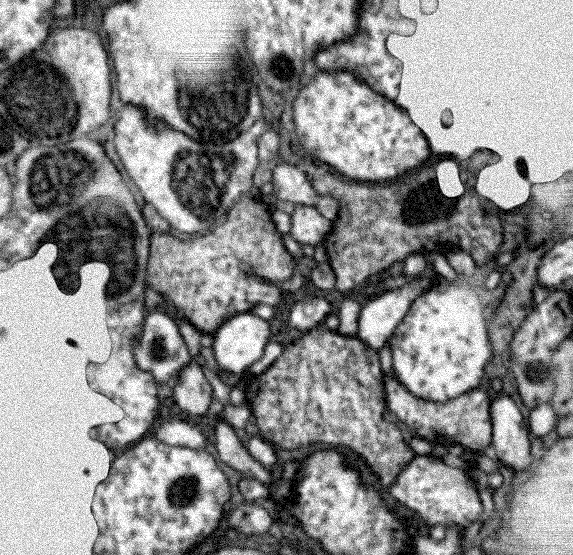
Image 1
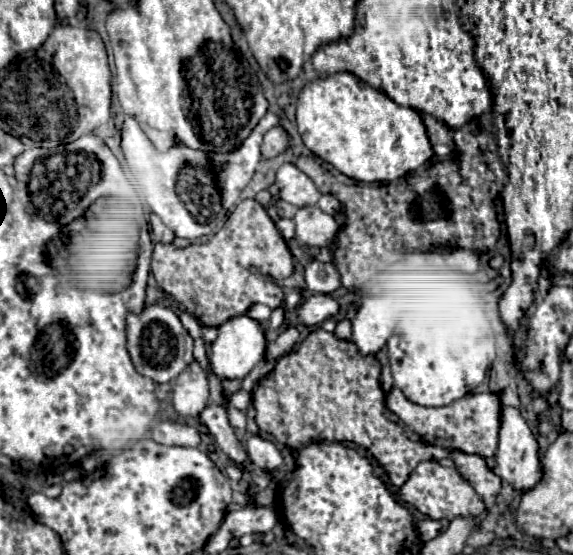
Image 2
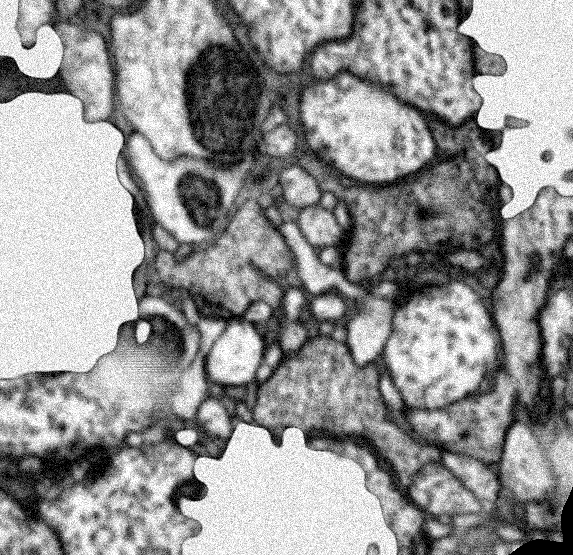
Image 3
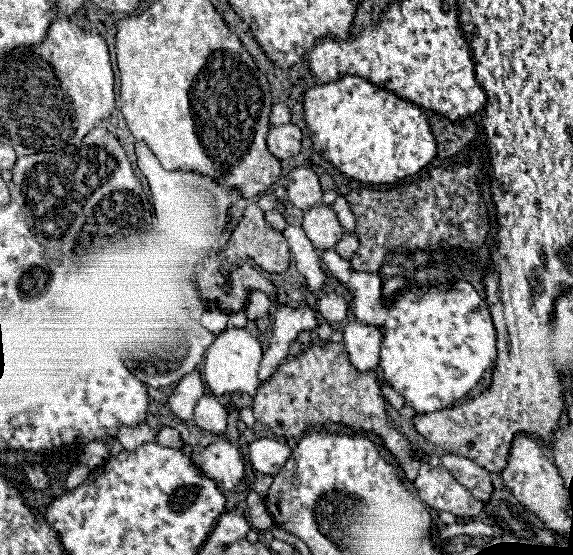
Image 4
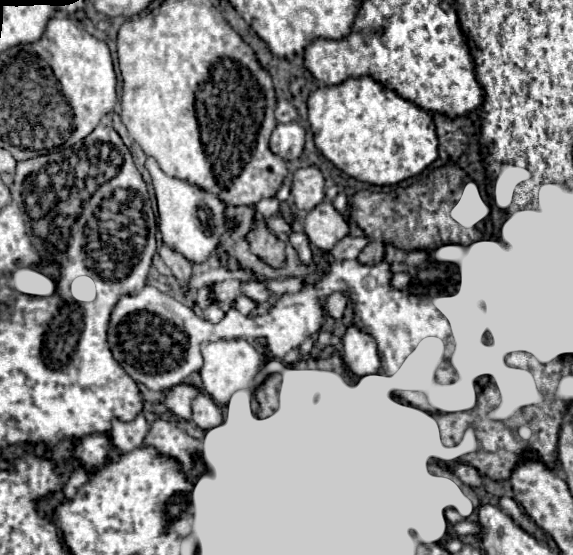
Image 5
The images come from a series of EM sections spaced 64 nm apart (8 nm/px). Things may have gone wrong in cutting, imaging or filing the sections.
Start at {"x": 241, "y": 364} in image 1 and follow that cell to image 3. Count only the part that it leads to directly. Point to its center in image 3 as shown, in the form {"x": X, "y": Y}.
{"x": 235, "y": 357}

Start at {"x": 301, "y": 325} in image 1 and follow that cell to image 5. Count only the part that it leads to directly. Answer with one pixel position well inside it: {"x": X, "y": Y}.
{"x": 336, "y": 304}

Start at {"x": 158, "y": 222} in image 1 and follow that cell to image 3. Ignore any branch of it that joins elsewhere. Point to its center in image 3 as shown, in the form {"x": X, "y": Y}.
{"x": 165, "y": 240}

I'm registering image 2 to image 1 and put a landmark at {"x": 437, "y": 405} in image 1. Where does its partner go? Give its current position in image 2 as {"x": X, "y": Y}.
{"x": 437, "y": 405}

